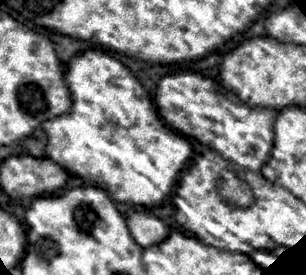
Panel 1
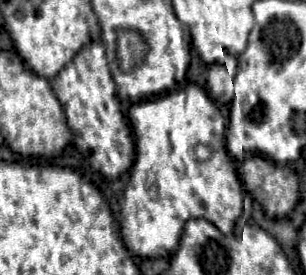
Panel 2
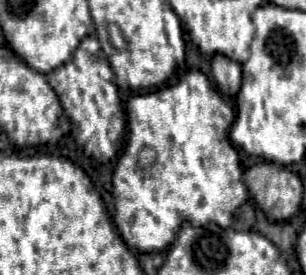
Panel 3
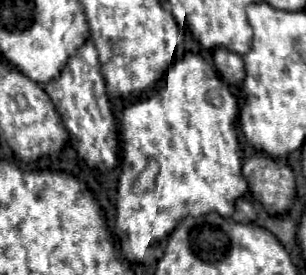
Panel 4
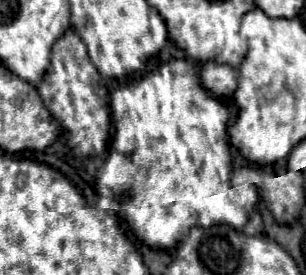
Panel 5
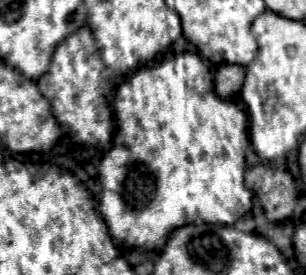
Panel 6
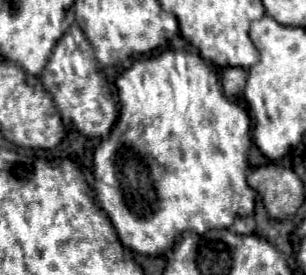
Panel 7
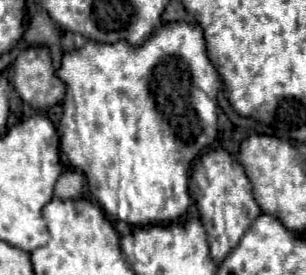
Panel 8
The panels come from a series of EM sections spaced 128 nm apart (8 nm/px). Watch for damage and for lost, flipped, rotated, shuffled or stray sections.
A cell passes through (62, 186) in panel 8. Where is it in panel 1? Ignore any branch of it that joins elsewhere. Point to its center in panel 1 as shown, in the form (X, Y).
(147, 230)

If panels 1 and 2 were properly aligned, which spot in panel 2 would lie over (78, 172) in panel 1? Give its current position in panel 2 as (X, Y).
(230, 172)

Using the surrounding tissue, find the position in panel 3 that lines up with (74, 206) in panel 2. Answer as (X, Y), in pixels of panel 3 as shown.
(68, 200)

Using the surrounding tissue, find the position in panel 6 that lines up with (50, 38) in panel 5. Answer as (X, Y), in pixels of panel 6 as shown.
(63, 38)

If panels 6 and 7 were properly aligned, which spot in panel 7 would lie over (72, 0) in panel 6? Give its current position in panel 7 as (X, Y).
(67, 0)

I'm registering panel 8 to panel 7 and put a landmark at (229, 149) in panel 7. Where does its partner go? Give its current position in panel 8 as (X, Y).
(79, 120)

